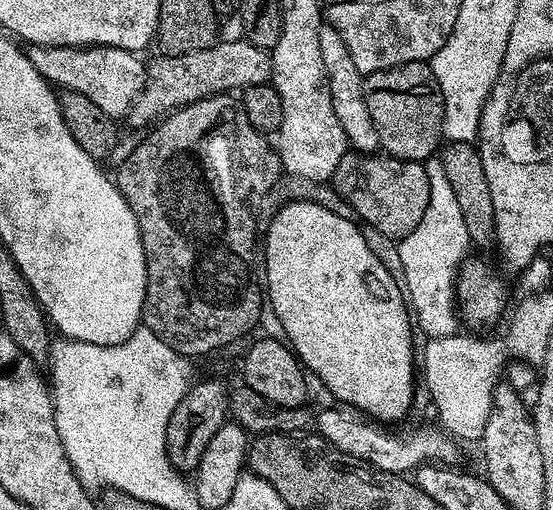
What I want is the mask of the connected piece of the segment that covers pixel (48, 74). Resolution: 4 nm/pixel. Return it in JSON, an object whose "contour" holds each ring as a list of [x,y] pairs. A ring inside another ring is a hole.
{"contour":[[[31,46],[26,51],[27,58],[37,68],[42,78],[52,87],[72,90],[85,96],[113,119],[122,119],[138,101],[143,92],[145,81],[144,63],[139,63],[130,50],[121,50],[112,46]]]}

